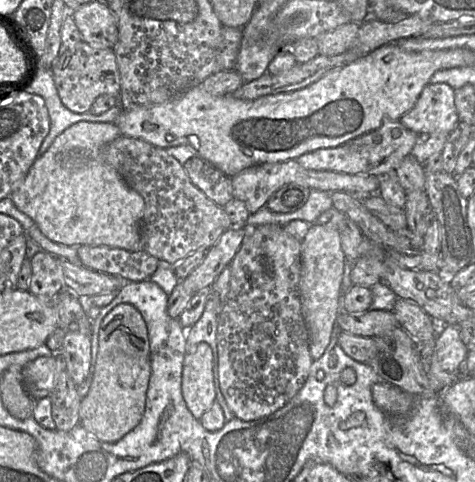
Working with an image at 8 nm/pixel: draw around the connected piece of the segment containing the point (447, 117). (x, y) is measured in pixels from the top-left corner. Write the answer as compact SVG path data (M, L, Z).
M445 83L428 84L415 105L399 121L416 134L450 134L459 123L455 89Z

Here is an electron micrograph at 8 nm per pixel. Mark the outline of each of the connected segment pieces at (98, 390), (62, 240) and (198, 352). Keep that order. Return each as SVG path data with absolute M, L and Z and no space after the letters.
M128 303L115 307L99 326L98 345L94 372L80 405L80 424L98 440L115 443L140 423L145 412L151 359L148 329L140 311Z
M81 121L73 124L55 138L42 156L38 156L21 185L9 197L53 242L72 247L88 245L109 246L131 252L142 250L141 221L145 201L101 156L103 147L121 135L115 123Z
M200 343L193 353L186 353L182 373L182 394L192 415L200 420L216 401L213 352L207 343Z

